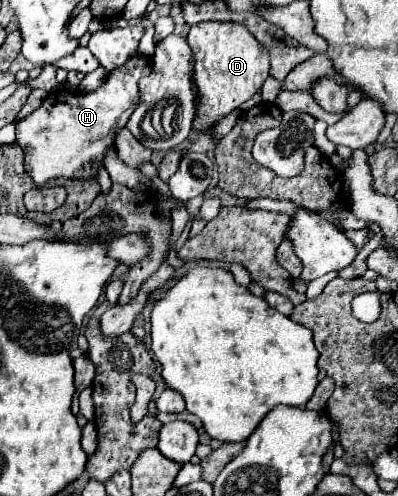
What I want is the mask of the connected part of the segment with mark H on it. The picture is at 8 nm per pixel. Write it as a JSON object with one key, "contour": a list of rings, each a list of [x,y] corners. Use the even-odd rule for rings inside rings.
{"contour":[[[136,55],[92,93],[72,93],[64,89],[50,91],[42,105],[26,119],[16,123],[16,143],[24,149],[24,169],[40,187],[50,179],[96,179],[104,167],[104,155],[114,145],[118,129],[126,127],[132,111],[138,107],[138,81],[152,71],[152,59]]]}

